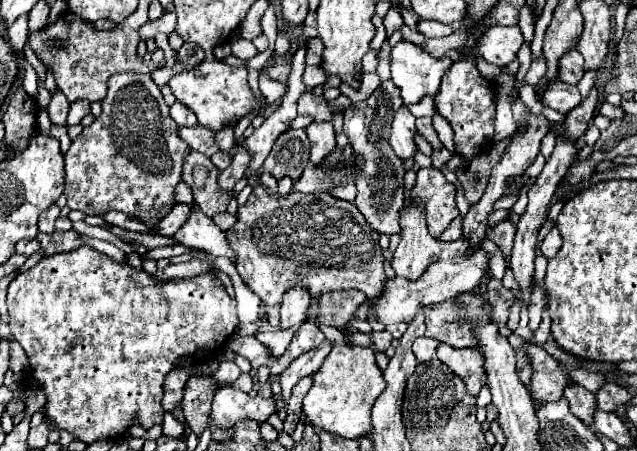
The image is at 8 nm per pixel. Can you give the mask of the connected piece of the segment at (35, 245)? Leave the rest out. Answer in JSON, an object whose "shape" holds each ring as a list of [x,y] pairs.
{"shape":[[[22,239],[22,241],[18,241],[18,245],[16,245],[16,253],[22,253],[22,255],[26,255],[26,257],[30,257],[32,253],[36,253],[40,249],[40,243],[36,241],[36,239]]]}

